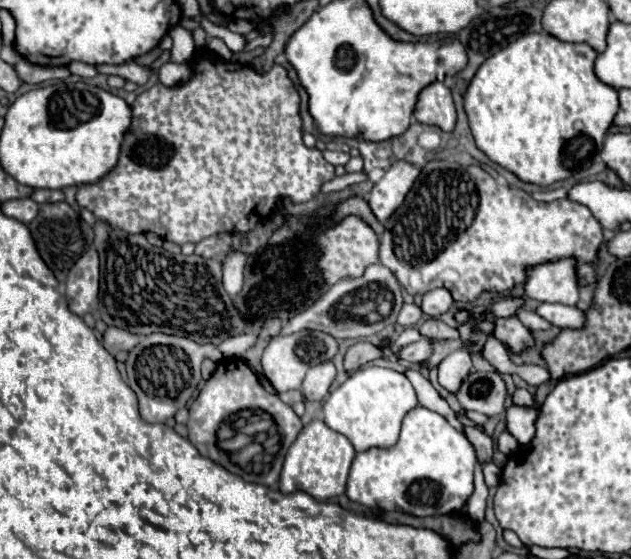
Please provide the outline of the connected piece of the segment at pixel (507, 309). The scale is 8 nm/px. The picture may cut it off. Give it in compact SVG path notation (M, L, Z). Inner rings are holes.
M503 299L491 305L491 311L495 317L511 317L515 315L515 311L521 307L521 299Z

